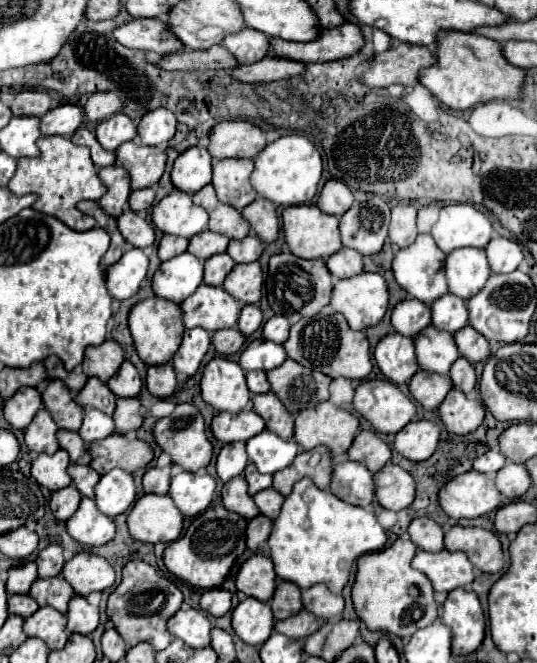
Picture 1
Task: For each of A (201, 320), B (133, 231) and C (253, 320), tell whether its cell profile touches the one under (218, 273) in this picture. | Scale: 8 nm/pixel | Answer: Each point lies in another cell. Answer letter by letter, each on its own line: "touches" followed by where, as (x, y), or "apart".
A: touches (212, 285)
B: apart
C: apart

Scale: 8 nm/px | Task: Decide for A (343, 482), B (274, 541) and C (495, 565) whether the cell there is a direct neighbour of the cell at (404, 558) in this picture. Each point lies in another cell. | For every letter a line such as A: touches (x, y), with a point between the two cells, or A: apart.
A: apart
B: touches (369, 552)
C: apart

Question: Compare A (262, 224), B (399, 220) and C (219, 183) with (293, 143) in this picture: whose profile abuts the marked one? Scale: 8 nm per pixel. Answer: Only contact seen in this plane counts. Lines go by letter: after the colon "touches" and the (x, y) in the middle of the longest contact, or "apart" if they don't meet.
A: touches (267, 199)
B: apart
C: touches (249, 179)

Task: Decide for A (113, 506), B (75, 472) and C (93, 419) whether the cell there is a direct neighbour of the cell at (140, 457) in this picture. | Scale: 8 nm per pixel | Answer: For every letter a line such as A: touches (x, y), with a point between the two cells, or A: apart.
A: touches (120, 469)
B: touches (95, 470)
C: touches (100, 439)

